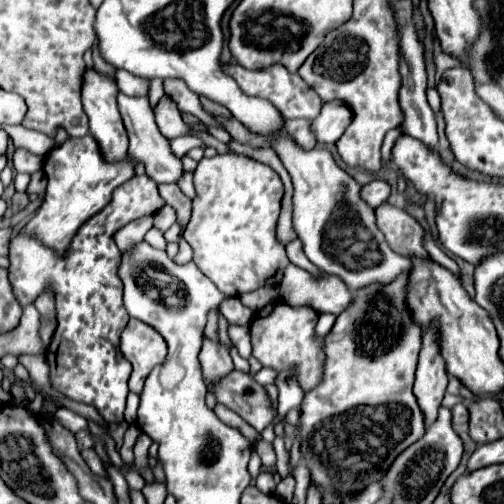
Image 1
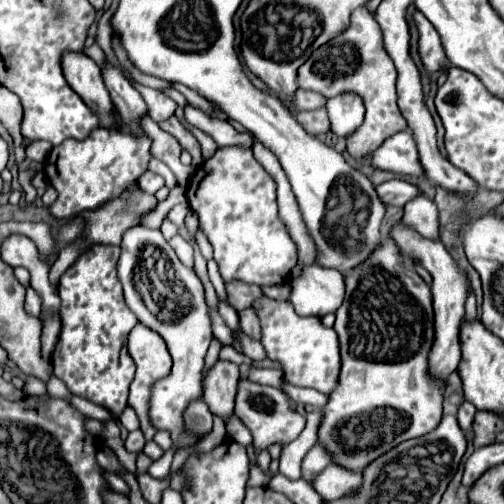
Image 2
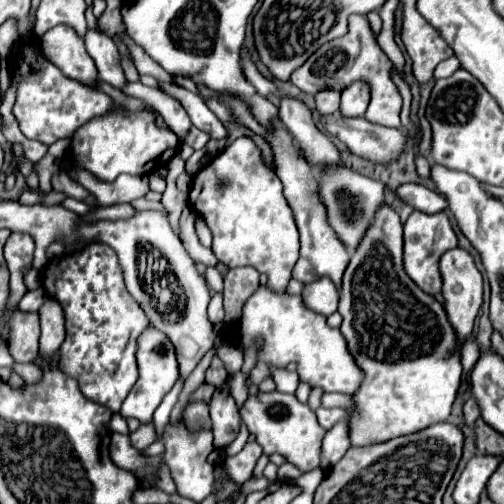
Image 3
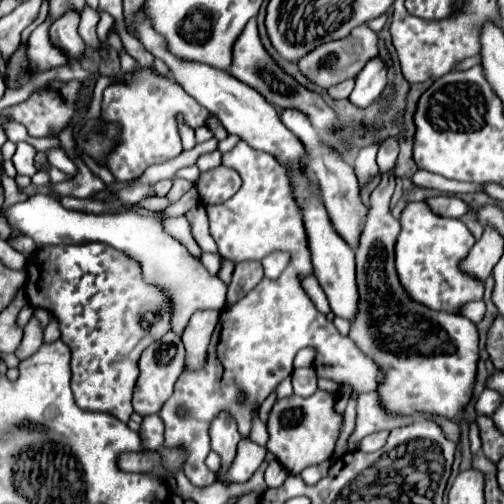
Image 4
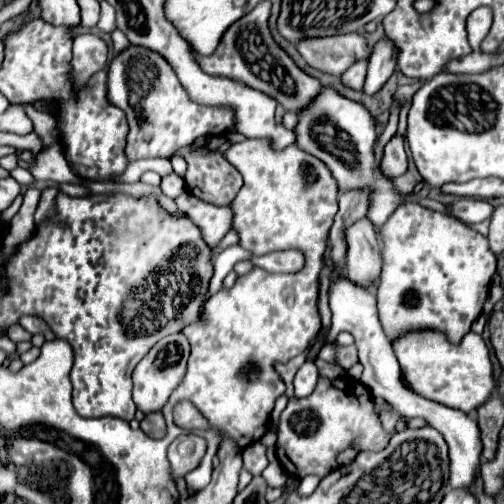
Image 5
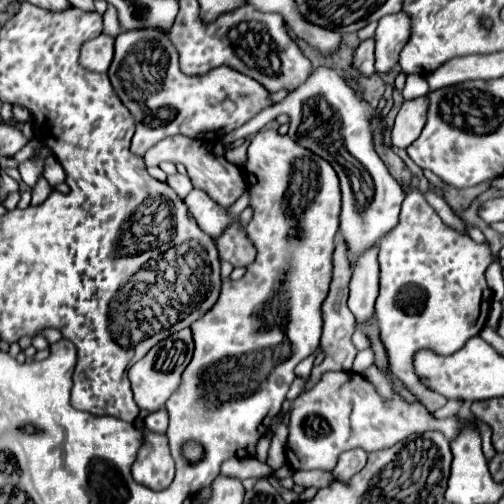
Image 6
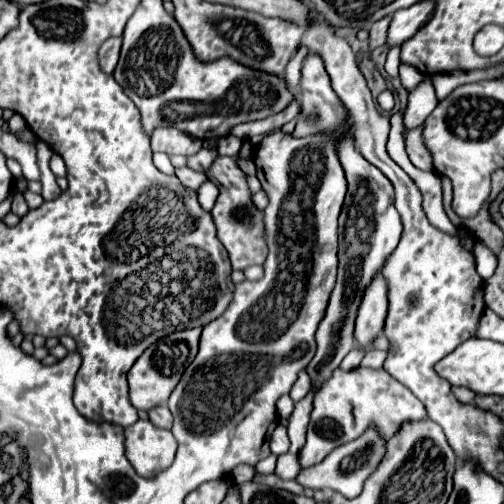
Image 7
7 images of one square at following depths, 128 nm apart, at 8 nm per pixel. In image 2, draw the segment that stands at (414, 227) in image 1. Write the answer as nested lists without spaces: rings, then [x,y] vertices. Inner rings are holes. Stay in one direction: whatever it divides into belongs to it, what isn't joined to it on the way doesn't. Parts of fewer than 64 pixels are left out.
[[[398,224],[390,236],[396,240],[396,244],[400,246],[404,258],[418,258],[420,264],[432,274],[434,282],[432,282],[432,300],[434,300],[434,320],[436,320],[436,340],[430,352],[430,368],[434,376],[448,376],[450,372],[454,372],[460,364],[460,326],[464,322],[464,306],[466,306],[466,298],[472,294],[472,286],[468,280],[468,274],[456,264],[456,260],[452,258],[452,254],[446,250],[446,246],[440,240],[426,240],[420,238],[414,230]]]

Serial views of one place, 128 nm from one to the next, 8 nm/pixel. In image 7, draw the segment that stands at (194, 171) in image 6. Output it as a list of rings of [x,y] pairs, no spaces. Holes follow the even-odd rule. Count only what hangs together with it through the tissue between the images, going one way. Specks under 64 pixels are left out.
[[[160,126],[156,128],[156,132],[152,132],[152,150],[154,152],[166,152],[170,156],[174,154],[192,156],[194,152],[200,150],[200,148],[194,148],[194,144],[198,144],[198,140],[194,140],[186,132],[180,132],[178,128]],[[246,140],[236,156],[218,156],[208,168],[210,180],[216,182],[220,188],[220,196],[216,200],[216,206],[212,208],[212,218],[218,230],[218,240],[224,244],[234,270],[246,270],[252,264],[264,264],[268,256],[264,240],[264,216],[254,214],[256,208],[252,204],[252,194],[246,182],[246,174],[238,166],[238,160],[252,160],[252,158],[254,158],[254,146],[250,140]]]

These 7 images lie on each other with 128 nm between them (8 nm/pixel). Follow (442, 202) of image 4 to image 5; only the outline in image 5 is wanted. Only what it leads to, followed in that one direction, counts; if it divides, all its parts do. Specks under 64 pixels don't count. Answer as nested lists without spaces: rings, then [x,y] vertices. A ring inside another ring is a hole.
[[[462,198],[458,202],[454,202],[450,206],[452,216],[456,216],[458,220],[462,220],[464,224],[476,224],[476,222],[484,222],[490,220],[494,206],[486,200],[476,200],[476,198]]]

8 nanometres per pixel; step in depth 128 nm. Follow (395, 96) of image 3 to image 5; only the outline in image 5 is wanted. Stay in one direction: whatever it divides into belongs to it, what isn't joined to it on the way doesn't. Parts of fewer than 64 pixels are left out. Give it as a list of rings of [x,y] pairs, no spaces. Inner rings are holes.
[[[360,34],[302,40],[296,48],[312,68],[334,76],[344,74],[344,70],[348,70],[356,58],[368,56],[366,40]]]

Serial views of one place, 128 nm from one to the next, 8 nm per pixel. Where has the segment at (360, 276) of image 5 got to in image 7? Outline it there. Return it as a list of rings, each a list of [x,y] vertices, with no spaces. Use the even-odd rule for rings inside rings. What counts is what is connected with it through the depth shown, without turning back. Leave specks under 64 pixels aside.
[[[378,274],[368,290],[364,292],[358,318],[356,318],[356,340],[370,350],[372,342],[384,328],[384,318],[388,316],[388,286],[382,274]]]

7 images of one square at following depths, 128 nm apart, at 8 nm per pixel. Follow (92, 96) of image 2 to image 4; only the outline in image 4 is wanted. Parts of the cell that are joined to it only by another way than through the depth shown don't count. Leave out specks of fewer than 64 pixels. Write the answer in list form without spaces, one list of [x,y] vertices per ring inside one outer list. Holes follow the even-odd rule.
[[[68,8],[50,26],[52,44],[64,50],[70,56],[70,62],[74,62],[78,56],[84,54],[84,42],[80,40],[80,34],[78,34],[78,20],[80,20],[80,14],[74,8]]]

